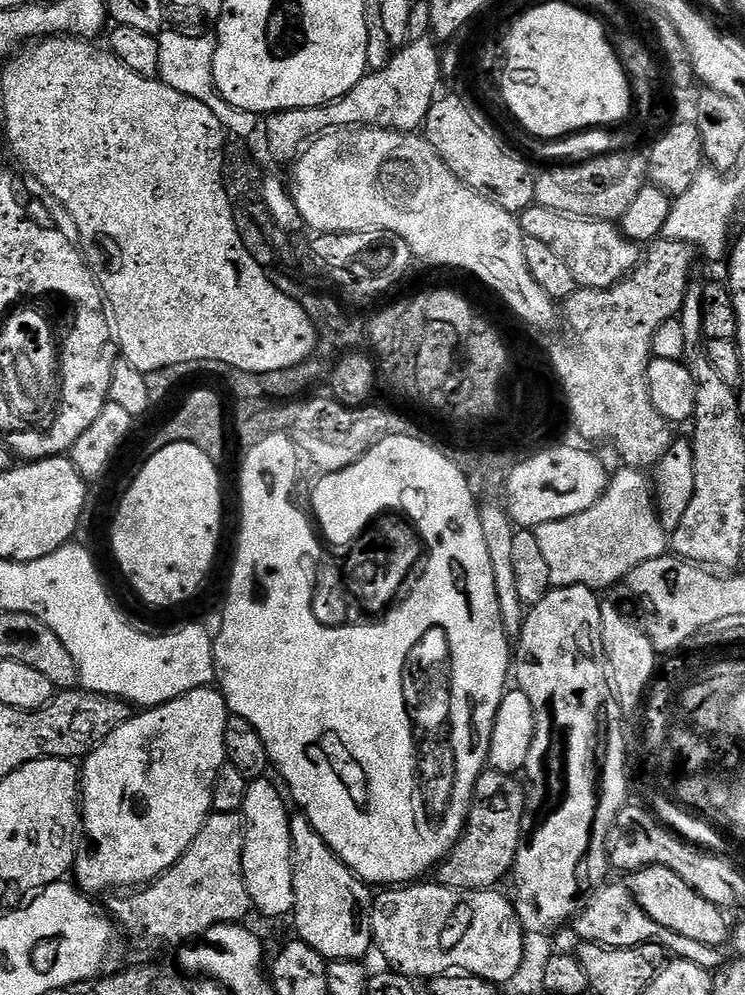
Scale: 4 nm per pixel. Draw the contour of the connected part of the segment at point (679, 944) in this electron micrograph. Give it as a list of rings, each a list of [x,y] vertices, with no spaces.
[[[605,883],[592,893],[590,899],[581,907],[580,915],[575,917],[576,932],[584,942],[601,944],[604,948],[633,948],[643,944],[662,946],[665,953],[677,960],[694,962],[694,966],[702,966],[716,970],[725,963],[723,951],[714,946],[706,946],[706,942],[697,942],[695,938],[686,938],[683,934],[674,934],[674,930],[666,930],[666,926],[658,926],[642,906],[634,898],[631,887],[620,884]]]

